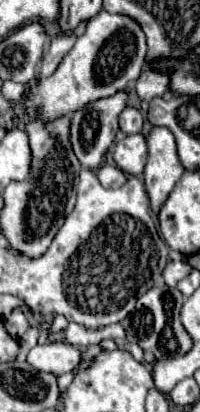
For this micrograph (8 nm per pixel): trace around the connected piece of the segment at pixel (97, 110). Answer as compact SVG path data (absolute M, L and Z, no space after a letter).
M116 92L114 96L110 98L102 98L102 100L96 100L96 102L90 102L86 108L74 112L70 118L72 118L72 126L70 126L70 144L72 144L72 150L76 154L76 158L80 160L80 164L84 168L90 168L90 170L96 170L100 164L102 164L102 158L106 154L106 150L112 146L114 138L116 138L116 132L118 132L118 114L126 108L126 92Z

